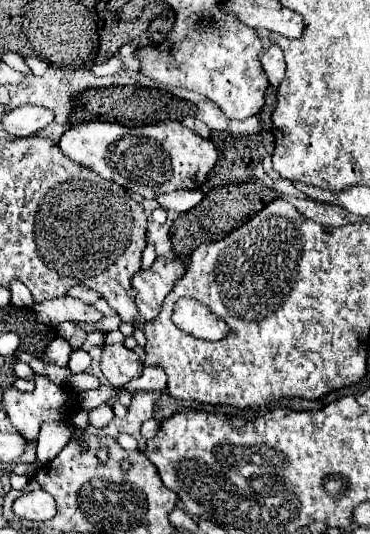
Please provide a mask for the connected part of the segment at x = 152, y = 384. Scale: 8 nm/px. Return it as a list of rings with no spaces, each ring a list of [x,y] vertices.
[[[145,366],[143,374],[135,380],[131,380],[131,384],[125,386],[125,390],[135,392],[135,390],[163,390],[167,384],[167,374],[163,374],[161,366]]]

